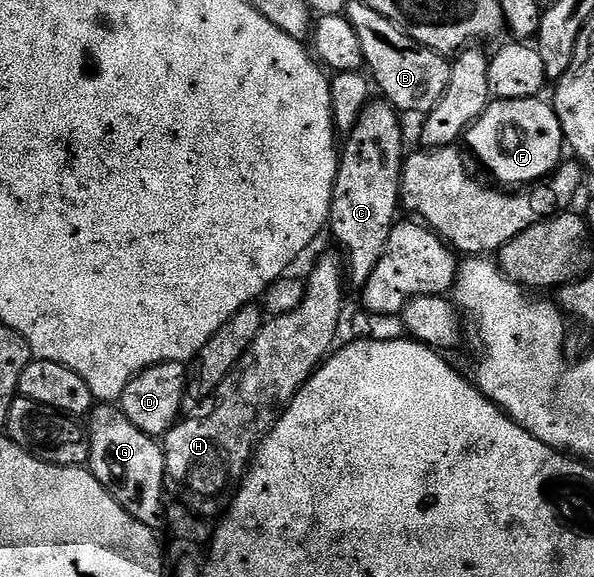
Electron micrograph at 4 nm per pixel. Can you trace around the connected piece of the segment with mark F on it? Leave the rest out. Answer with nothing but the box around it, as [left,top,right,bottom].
[465,97,565,185]

